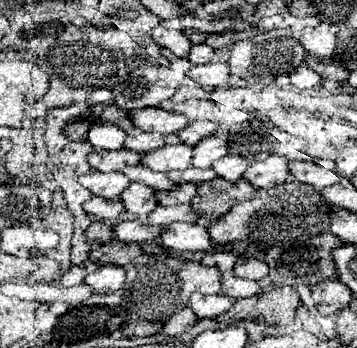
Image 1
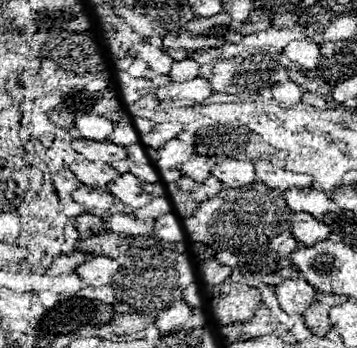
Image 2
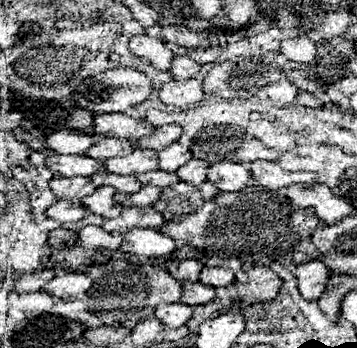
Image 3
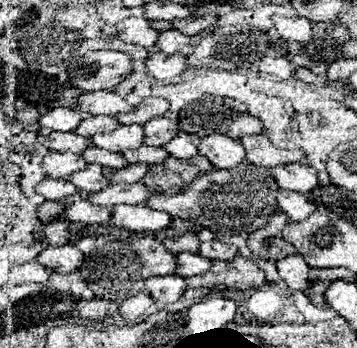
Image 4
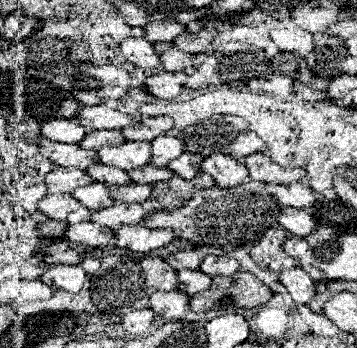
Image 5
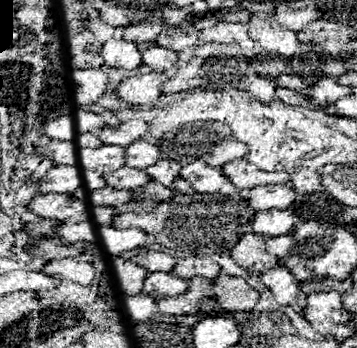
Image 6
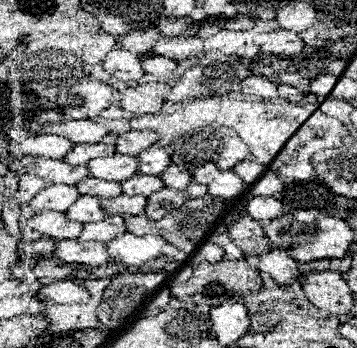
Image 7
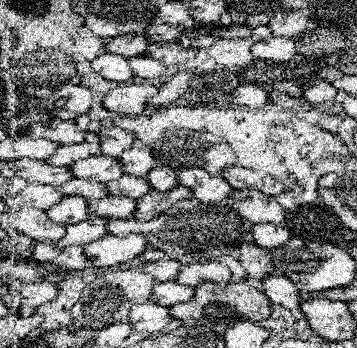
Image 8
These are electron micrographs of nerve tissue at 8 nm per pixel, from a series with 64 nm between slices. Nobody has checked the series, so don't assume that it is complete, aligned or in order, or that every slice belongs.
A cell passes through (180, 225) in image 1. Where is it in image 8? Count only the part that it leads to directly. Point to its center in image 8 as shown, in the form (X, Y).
(112, 250)

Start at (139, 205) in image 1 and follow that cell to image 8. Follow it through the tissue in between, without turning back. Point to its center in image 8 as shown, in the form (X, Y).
(70, 211)

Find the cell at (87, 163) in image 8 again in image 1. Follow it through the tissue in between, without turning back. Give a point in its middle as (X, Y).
(174, 157)

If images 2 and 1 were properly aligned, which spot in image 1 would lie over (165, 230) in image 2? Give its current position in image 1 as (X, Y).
(164, 239)

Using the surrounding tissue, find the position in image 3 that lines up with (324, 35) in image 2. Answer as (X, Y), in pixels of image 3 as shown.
(327, 33)

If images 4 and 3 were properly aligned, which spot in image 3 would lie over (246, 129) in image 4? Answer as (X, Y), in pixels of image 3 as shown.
(245, 155)

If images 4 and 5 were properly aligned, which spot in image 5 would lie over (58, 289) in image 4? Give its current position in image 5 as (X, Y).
(68, 306)

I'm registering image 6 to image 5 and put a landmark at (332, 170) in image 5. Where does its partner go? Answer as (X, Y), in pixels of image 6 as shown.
(325, 171)

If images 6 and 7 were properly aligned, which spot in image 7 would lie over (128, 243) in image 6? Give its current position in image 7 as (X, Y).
(158, 254)

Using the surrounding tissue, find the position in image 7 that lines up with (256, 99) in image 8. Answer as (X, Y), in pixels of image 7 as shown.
(258, 91)

